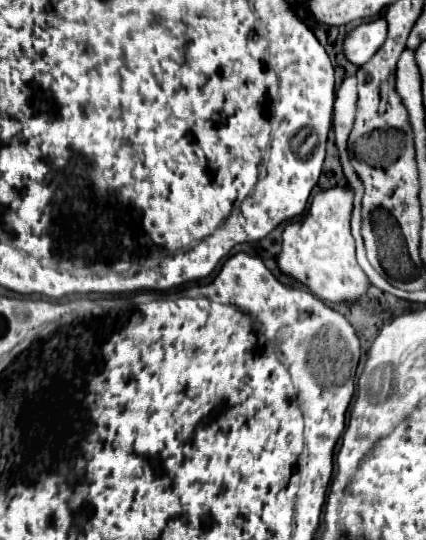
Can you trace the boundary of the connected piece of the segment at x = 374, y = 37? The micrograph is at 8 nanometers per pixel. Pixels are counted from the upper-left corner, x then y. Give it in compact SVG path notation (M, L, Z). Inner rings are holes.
M383 18L365 22L355 30L347 32L343 40L343 54L351 64L361 66L375 54L375 50L379 50L385 38L387 38L387 22Z

